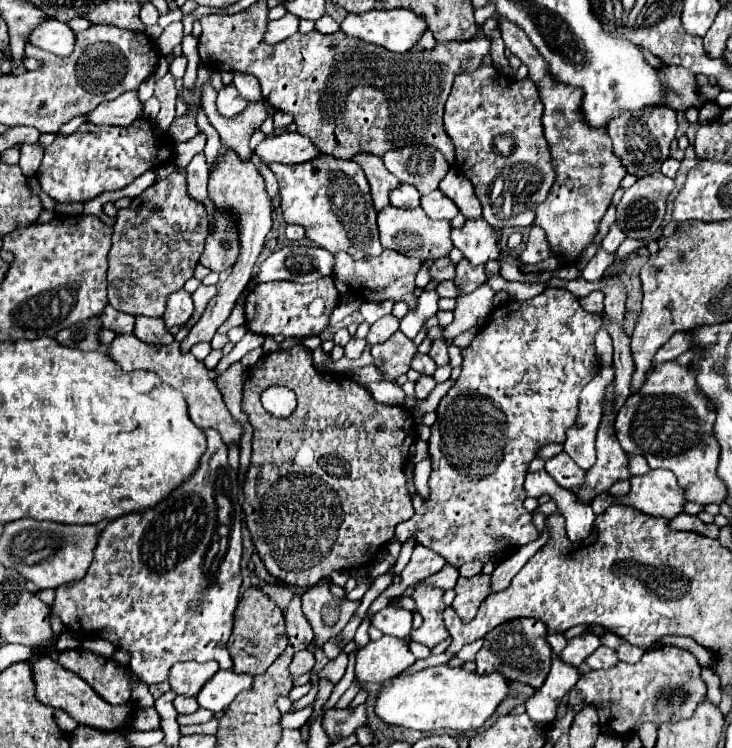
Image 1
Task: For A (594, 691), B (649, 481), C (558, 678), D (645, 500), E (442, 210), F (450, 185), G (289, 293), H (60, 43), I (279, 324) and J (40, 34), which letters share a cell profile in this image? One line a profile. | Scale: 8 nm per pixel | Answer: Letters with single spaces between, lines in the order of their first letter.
A
B D
C
E
F
G I
H J

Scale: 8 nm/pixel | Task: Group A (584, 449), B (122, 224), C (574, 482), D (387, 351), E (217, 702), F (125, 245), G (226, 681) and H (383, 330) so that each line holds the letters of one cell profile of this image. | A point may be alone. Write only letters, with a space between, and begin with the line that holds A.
A
B F
C
D
E G
H

